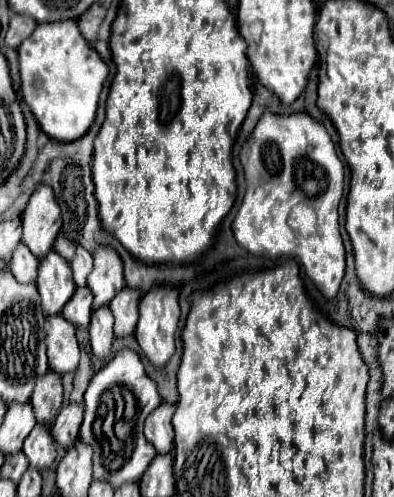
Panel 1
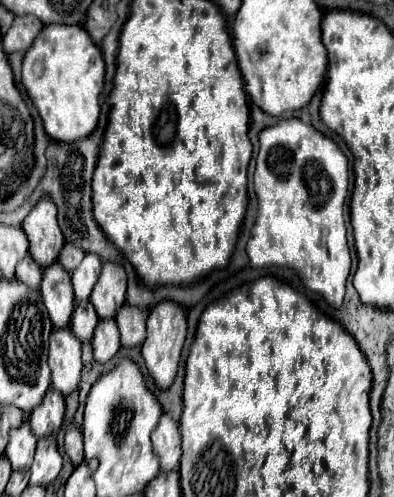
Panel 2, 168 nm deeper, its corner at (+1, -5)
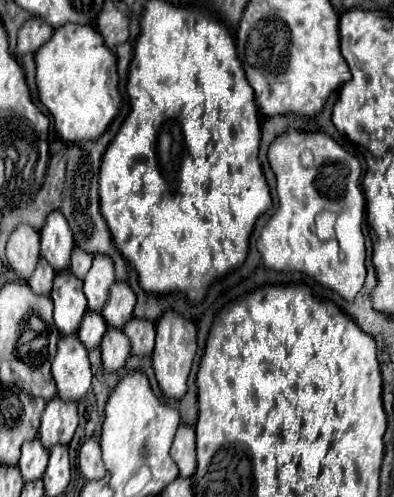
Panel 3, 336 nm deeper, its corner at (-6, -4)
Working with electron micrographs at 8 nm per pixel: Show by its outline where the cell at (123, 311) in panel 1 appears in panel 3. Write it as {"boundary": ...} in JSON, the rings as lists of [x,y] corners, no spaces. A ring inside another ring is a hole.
{"boundary":[[[132,317],[122,331],[130,339],[132,355],[136,357],[152,355],[152,349],[154,349],[154,323],[152,321]]]}

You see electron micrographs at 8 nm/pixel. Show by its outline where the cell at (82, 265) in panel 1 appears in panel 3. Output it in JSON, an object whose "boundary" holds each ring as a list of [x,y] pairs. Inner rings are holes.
{"boundary":[[[94,255],[94,263],[84,279],[84,295],[88,297],[88,309],[100,311],[114,285],[114,263],[108,255]]]}

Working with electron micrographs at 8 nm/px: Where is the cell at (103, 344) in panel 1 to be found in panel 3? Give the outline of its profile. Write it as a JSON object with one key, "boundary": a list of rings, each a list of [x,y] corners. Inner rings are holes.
{"boundary":[[[108,327],[100,343],[100,351],[102,351],[102,367],[110,373],[118,373],[120,369],[124,369],[124,363],[130,355],[128,337],[120,329]]]}

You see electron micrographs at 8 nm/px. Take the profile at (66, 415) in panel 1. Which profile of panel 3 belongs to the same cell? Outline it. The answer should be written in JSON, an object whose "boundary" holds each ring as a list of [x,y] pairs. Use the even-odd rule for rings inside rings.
{"boundary":[[[96,439],[84,441],[80,449],[80,471],[84,473],[86,479],[102,479],[106,477],[106,467],[102,463],[100,455],[100,443]]]}

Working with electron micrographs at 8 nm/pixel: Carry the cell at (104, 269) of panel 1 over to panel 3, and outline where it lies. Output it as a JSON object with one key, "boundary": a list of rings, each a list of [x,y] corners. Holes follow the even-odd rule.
{"boundary":[[[114,283],[110,297],[102,307],[102,317],[106,319],[106,323],[110,327],[122,329],[124,323],[128,323],[128,319],[132,319],[134,303],[136,303],[136,295],[128,287],[128,283]]]}

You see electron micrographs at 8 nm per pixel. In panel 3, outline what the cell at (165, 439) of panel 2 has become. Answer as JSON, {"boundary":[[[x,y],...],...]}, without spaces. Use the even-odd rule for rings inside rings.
{"boundary":[[[180,425],[172,441],[170,455],[180,469],[182,477],[192,477],[196,471],[196,433],[190,425]]]}

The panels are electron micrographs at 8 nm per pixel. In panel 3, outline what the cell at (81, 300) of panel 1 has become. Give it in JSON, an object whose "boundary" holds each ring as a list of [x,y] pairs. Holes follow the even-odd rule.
{"boundary":[[[88,311],[82,319],[80,329],[78,329],[78,337],[86,349],[94,349],[100,345],[100,339],[106,329],[108,329],[108,325],[106,325],[104,317],[96,311]]]}

